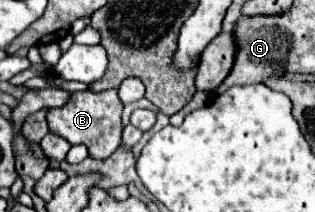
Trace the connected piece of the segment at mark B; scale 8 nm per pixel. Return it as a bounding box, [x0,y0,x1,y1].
[47,89,123,159]

